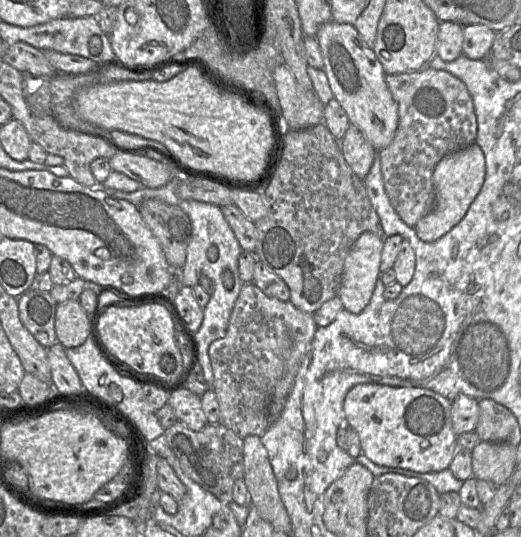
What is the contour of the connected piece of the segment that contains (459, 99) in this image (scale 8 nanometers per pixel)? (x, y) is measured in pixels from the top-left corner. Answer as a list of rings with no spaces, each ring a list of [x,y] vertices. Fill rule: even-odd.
[[[425,67],[421,71],[388,74],[385,81],[397,103],[399,120],[391,144],[379,150],[381,172],[390,204],[402,221],[414,228],[435,206],[435,188],[432,182],[435,166],[446,154],[475,142],[477,120],[466,85],[449,72]]]

